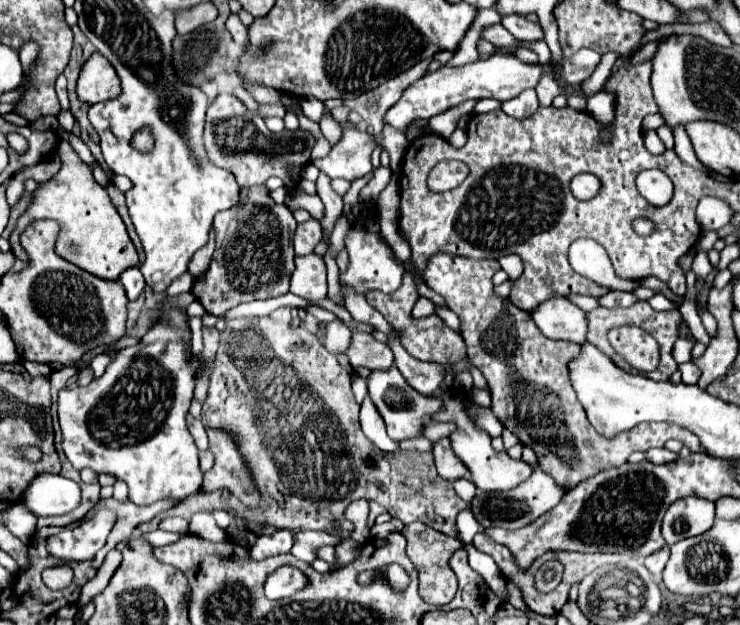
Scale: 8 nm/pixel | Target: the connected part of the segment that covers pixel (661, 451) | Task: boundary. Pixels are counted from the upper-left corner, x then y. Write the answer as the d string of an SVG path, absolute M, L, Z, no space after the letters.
M651 448L651 450L647 450L647 460L656 465L673 462L678 457L678 454L667 450L667 448Z

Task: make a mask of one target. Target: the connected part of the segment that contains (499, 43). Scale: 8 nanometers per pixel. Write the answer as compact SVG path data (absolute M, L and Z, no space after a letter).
M501 24L487 28L483 38L493 42L497 48L505 48L505 50L511 50L511 52L515 52L517 46L519 46L519 42L515 42L515 38L511 38L511 34L507 34L507 30Z

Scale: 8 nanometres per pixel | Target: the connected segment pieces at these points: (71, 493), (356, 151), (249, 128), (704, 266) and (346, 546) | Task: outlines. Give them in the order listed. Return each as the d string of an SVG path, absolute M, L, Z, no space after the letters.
M39 474L21 498L23 506L37 518L67 514L79 506L79 500L79 484L61 474Z
M343 130L343 138L337 146L331 148L327 158L319 158L313 164L331 178L357 180L371 172L371 152L375 140L365 130Z
M219 94L207 108L205 148L207 148L209 160L219 168L229 170L237 178L237 184L243 186L243 188L263 184L265 178L269 178L269 176L283 178L285 186L289 190L289 198L287 198L285 204L291 210L305 208L311 214L313 220L321 222L323 216L325 216L325 208L323 208L321 198L305 194L287 176L287 166L289 164L303 166L303 164L309 162L309 154L311 154L313 146L315 146L315 136L311 132L303 132L303 130L293 130L293 132L283 130L281 134L269 132L263 118L249 112L233 94Z
M697 252L695 254L695 260L693 260L693 274L695 274L695 278L699 280L699 278L707 276L711 270L713 268L711 268L711 264L707 260L707 254L705 252Z
M343 540L337 548L335 548L335 556L337 556L337 562L331 570L339 570L343 566L347 566L349 562L353 562L357 558L357 554L361 552L361 546L355 542L355 540Z

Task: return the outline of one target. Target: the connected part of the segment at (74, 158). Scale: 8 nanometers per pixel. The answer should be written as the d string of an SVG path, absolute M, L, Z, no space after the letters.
M61 142L57 148L57 154L61 158L61 170L55 178L49 182L39 184L39 190L35 192L35 198L29 206L29 210L19 218L17 228L11 234L11 250L15 258L28 261L28 255L19 242L21 232L33 224L37 218L53 218L59 222L59 234L55 252L65 258L67 262L79 266L81 270L87 270L89 274L95 274L103 280L119 280L119 274L131 266L139 264L137 250L127 234L127 228L115 210L109 194L105 188L101 188L91 168L77 156L77 152L71 148L69 142Z

